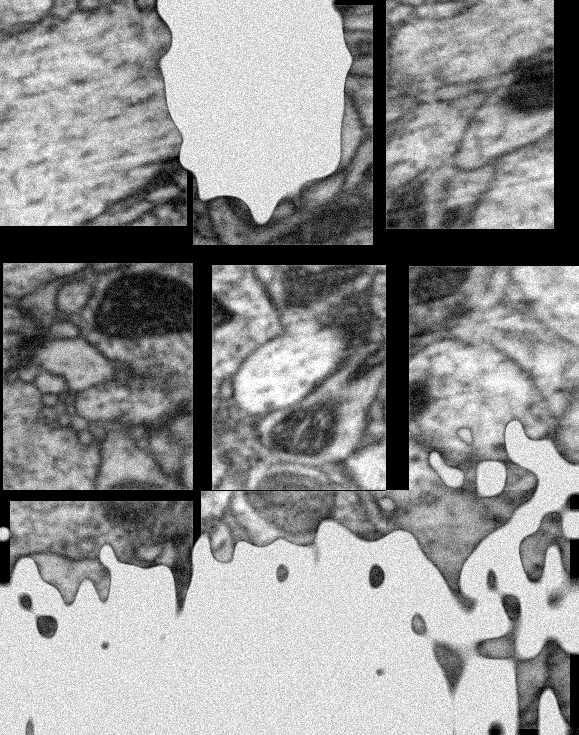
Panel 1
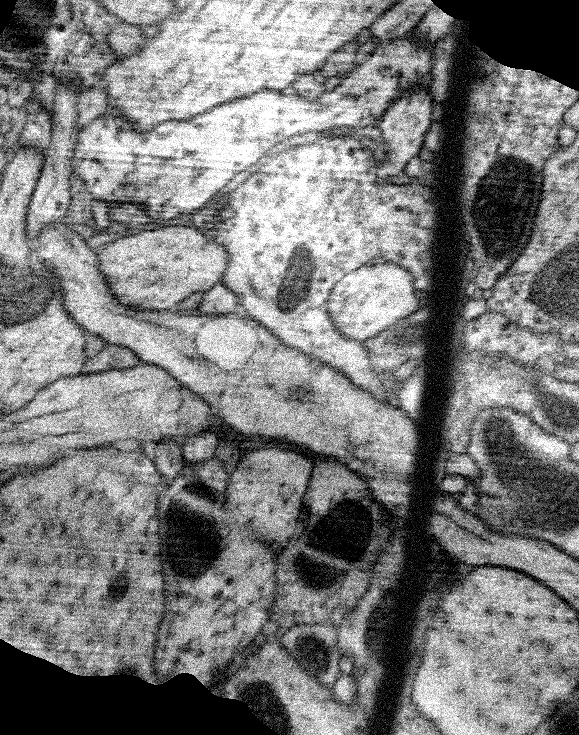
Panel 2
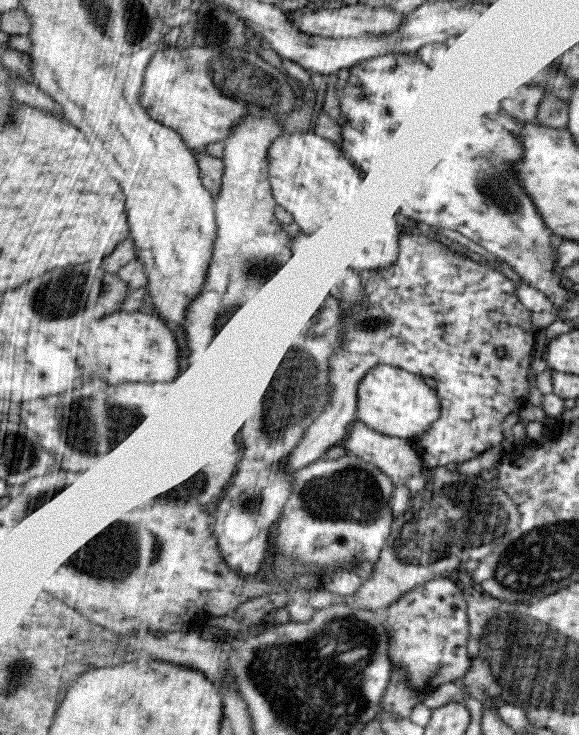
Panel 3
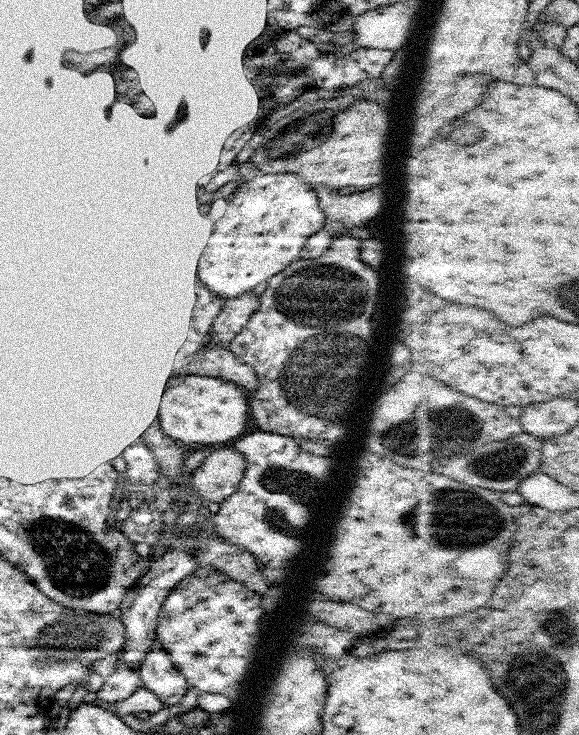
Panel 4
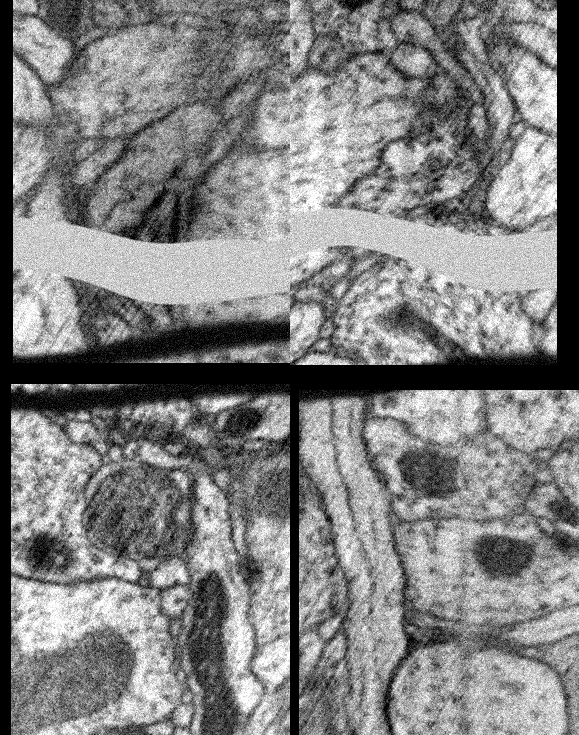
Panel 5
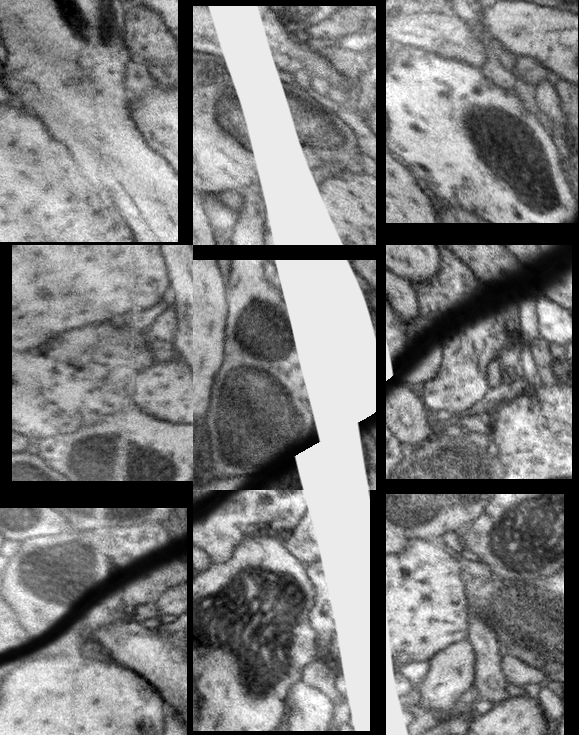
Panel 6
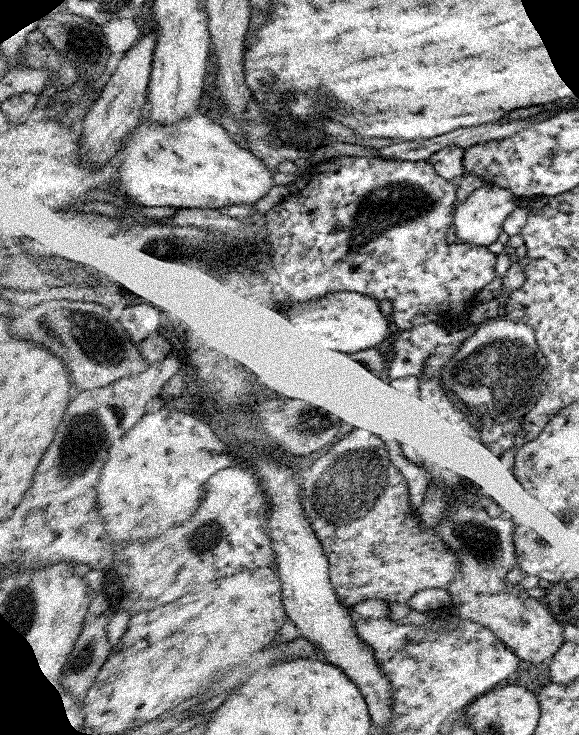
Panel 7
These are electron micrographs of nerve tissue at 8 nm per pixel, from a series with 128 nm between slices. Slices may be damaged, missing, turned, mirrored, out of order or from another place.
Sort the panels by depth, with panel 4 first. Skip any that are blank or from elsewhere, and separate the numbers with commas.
4, 6, 3, 2, 5, 7, 1

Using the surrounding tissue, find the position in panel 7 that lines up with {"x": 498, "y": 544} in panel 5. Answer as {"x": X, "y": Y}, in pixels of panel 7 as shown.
{"x": 181, "y": 618}

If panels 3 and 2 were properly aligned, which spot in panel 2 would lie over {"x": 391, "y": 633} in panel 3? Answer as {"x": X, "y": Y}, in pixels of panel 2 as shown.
{"x": 500, "y": 386}

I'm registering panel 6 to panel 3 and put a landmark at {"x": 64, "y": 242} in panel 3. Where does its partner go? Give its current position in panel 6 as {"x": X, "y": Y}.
{"x": 101, "y": 283}

